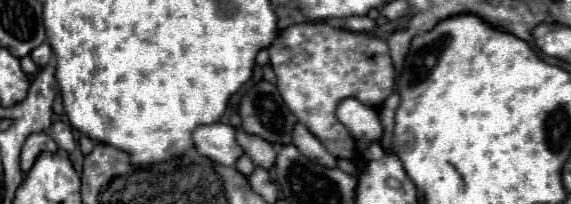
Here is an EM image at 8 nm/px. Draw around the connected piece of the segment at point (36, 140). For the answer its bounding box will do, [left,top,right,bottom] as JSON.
[21,132,59,174]

